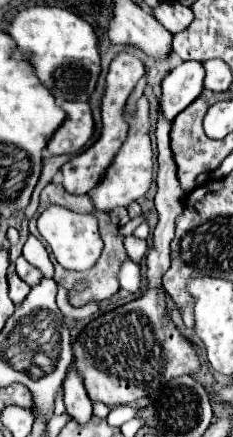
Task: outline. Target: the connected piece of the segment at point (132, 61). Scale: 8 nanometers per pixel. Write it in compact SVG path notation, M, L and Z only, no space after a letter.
M121 51L117 53L117 57L111 61L109 65L109 75L107 75L107 91L105 91L105 97L103 97L103 107L101 107L101 115L103 115L103 129L101 129L101 135L99 139L87 147L83 153L75 155L71 161L67 161L63 165L63 187L73 193L73 195L85 195L89 193L97 183L99 179L103 177L105 169L109 167L113 155L119 151L121 143L125 141L127 137L127 127L123 123L123 105L131 93L131 89L135 87L135 83L143 77L145 73L145 67L143 63L139 61L137 55L133 55L131 51Z

